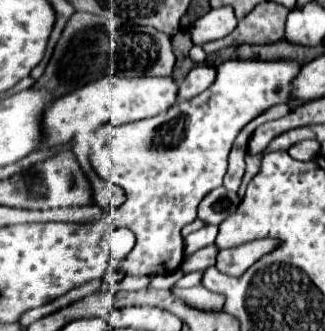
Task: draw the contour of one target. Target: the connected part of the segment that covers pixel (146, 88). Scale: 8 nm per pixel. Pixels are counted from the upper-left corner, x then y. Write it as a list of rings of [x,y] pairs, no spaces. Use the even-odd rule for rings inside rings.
[[[107,75],[97,79],[73,93],[67,93],[53,101],[45,111],[45,141],[47,145],[61,145],[71,141],[81,131],[95,131],[105,123],[123,125],[129,121],[139,121],[165,113],[177,101],[177,83],[173,77],[137,77],[125,79],[117,75]]]

